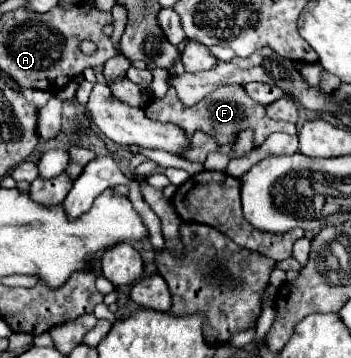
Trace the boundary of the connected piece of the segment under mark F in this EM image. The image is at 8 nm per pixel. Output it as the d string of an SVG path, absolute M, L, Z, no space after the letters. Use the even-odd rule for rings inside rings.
M224 85L220 89L216 89L216 93L212 93L210 97L202 99L198 105L194 107L184 107L178 97L176 97L176 89L170 87L168 93L162 97L162 99L150 99L144 107L144 113L150 117L150 119L156 119L156 121L162 121L162 123L174 123L174 125L180 125L184 131L188 133L194 133L196 129L202 129L206 133L212 133L220 145L228 145L234 141L236 133L240 133L242 129L248 129L252 127L256 131L256 139L254 139L254 145L262 145L266 141L268 135L272 135L274 131L282 131L282 133L288 133L288 135L296 135L296 127L292 123L286 123L286 121L272 121L266 117L264 113L264 107L258 105L256 101L252 101L244 89L240 85Z

